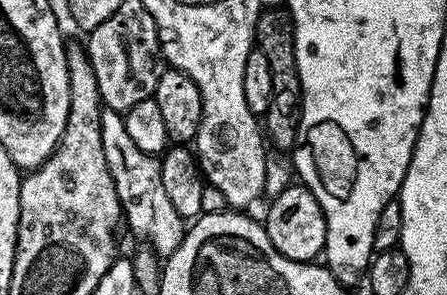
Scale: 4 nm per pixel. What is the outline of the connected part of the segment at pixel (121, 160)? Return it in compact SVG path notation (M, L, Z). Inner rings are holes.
M116 110L102 111L100 144L104 144L104 160L108 164L108 172L112 172L112 184L122 205L125 225L127 222L131 232L136 237L143 238L156 253L162 254L161 256L169 256L176 252L188 226L164 192L159 159L136 148L136 143L128 137L128 128L124 128L123 115Z

